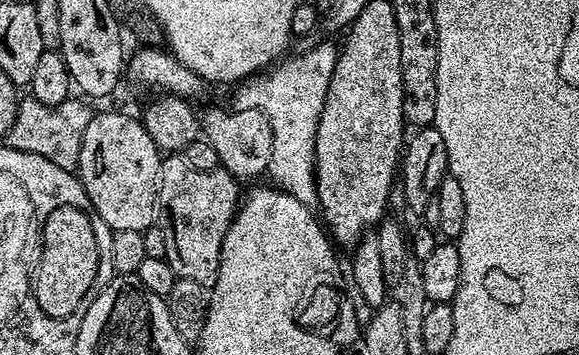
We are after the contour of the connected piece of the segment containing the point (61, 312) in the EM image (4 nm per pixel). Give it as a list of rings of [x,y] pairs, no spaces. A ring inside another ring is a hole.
[[[63,208],[63,212],[55,212],[53,216],[45,218],[42,237],[43,249],[39,255],[42,272],[37,302],[43,304],[43,308],[53,317],[72,316],[80,309],[92,291],[91,286],[94,287],[98,279],[99,272],[95,269],[95,236],[91,236],[91,224],[87,224],[79,212]]]

